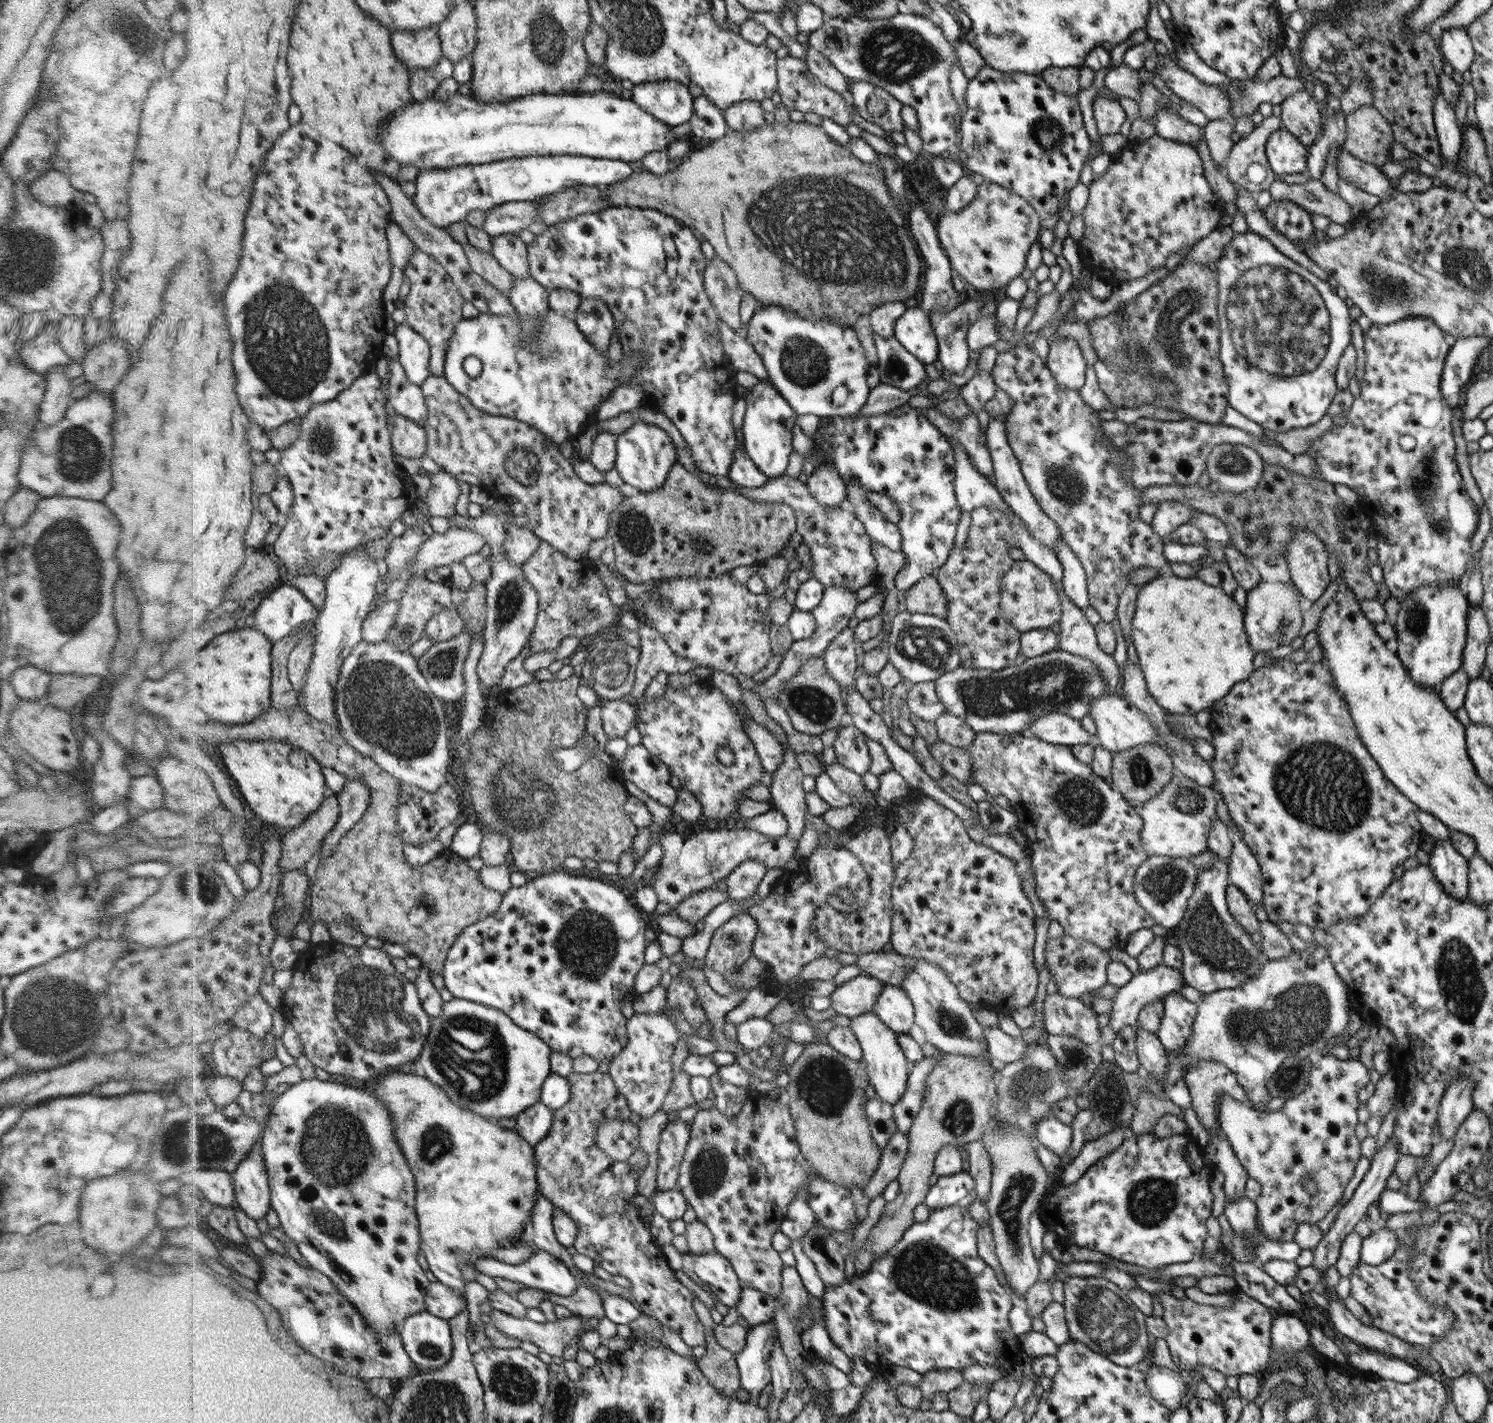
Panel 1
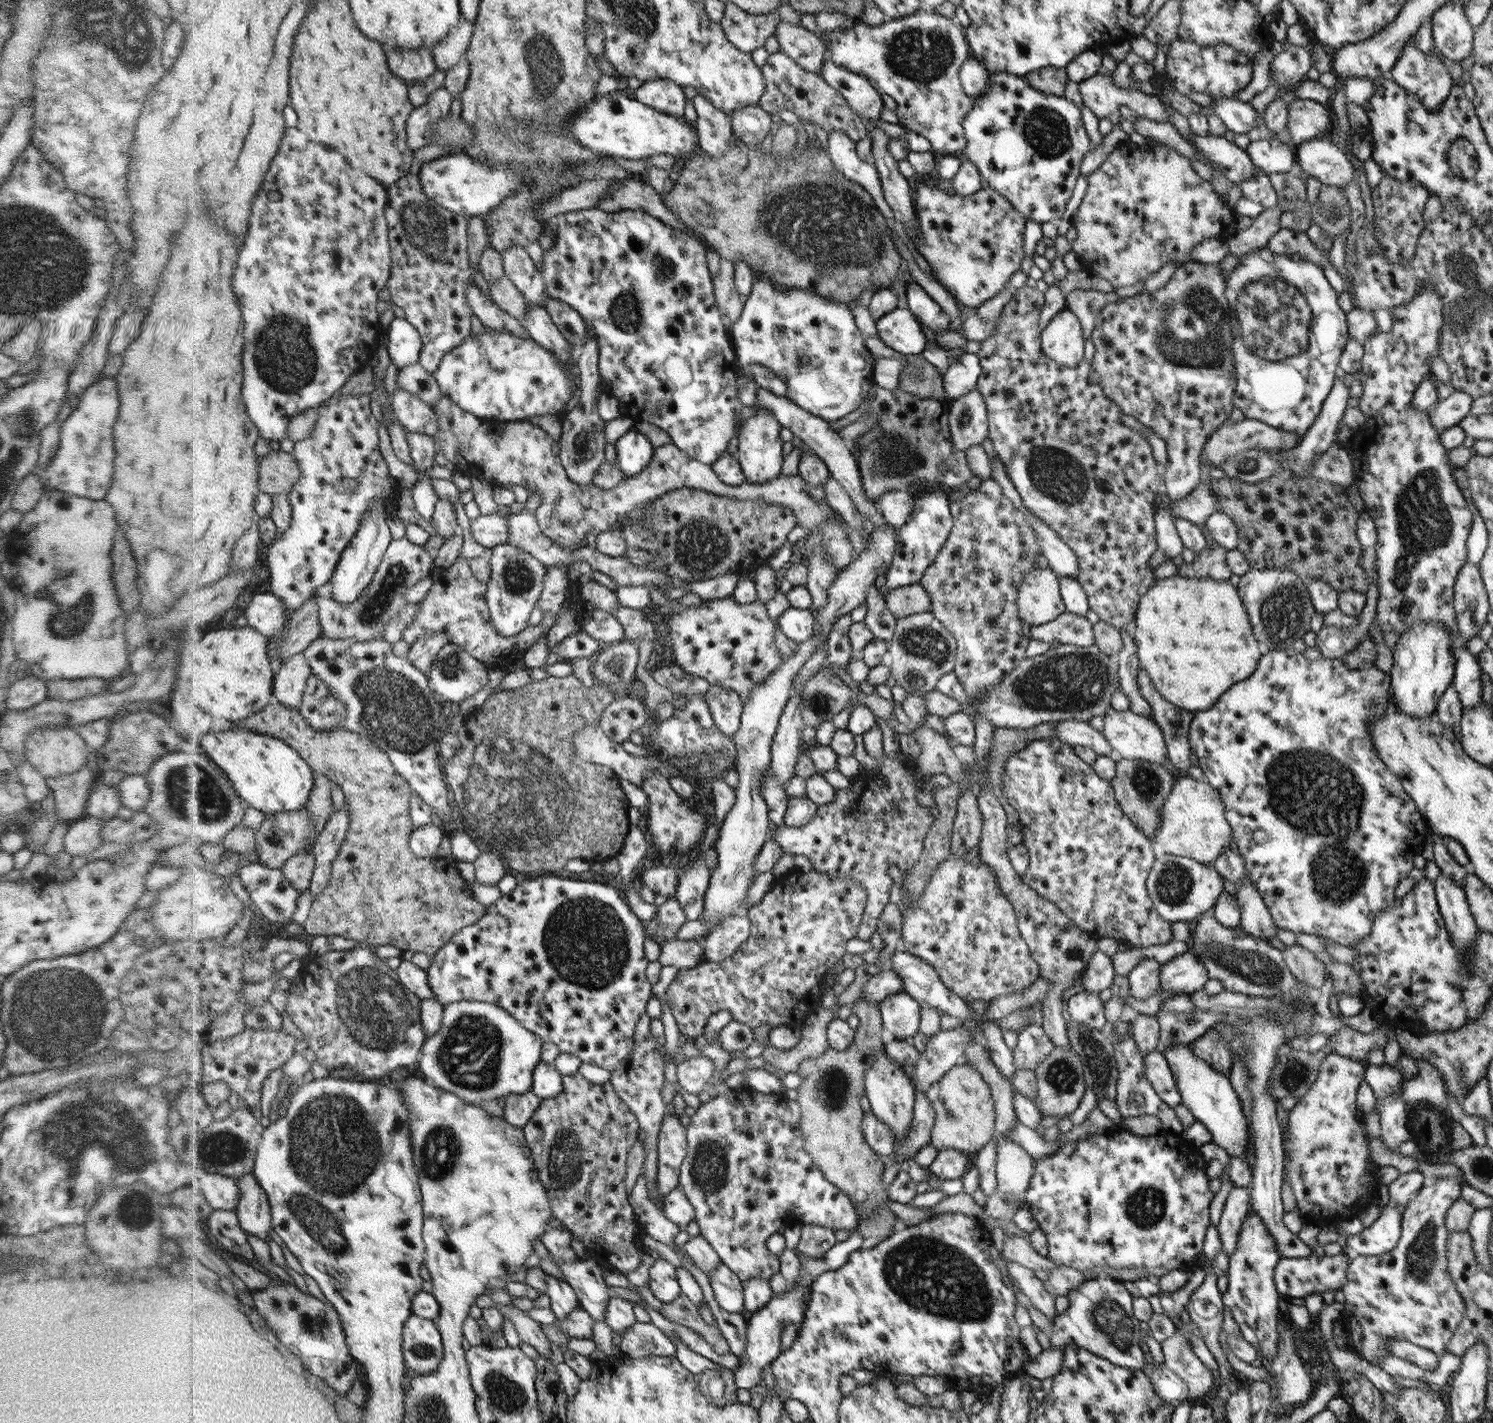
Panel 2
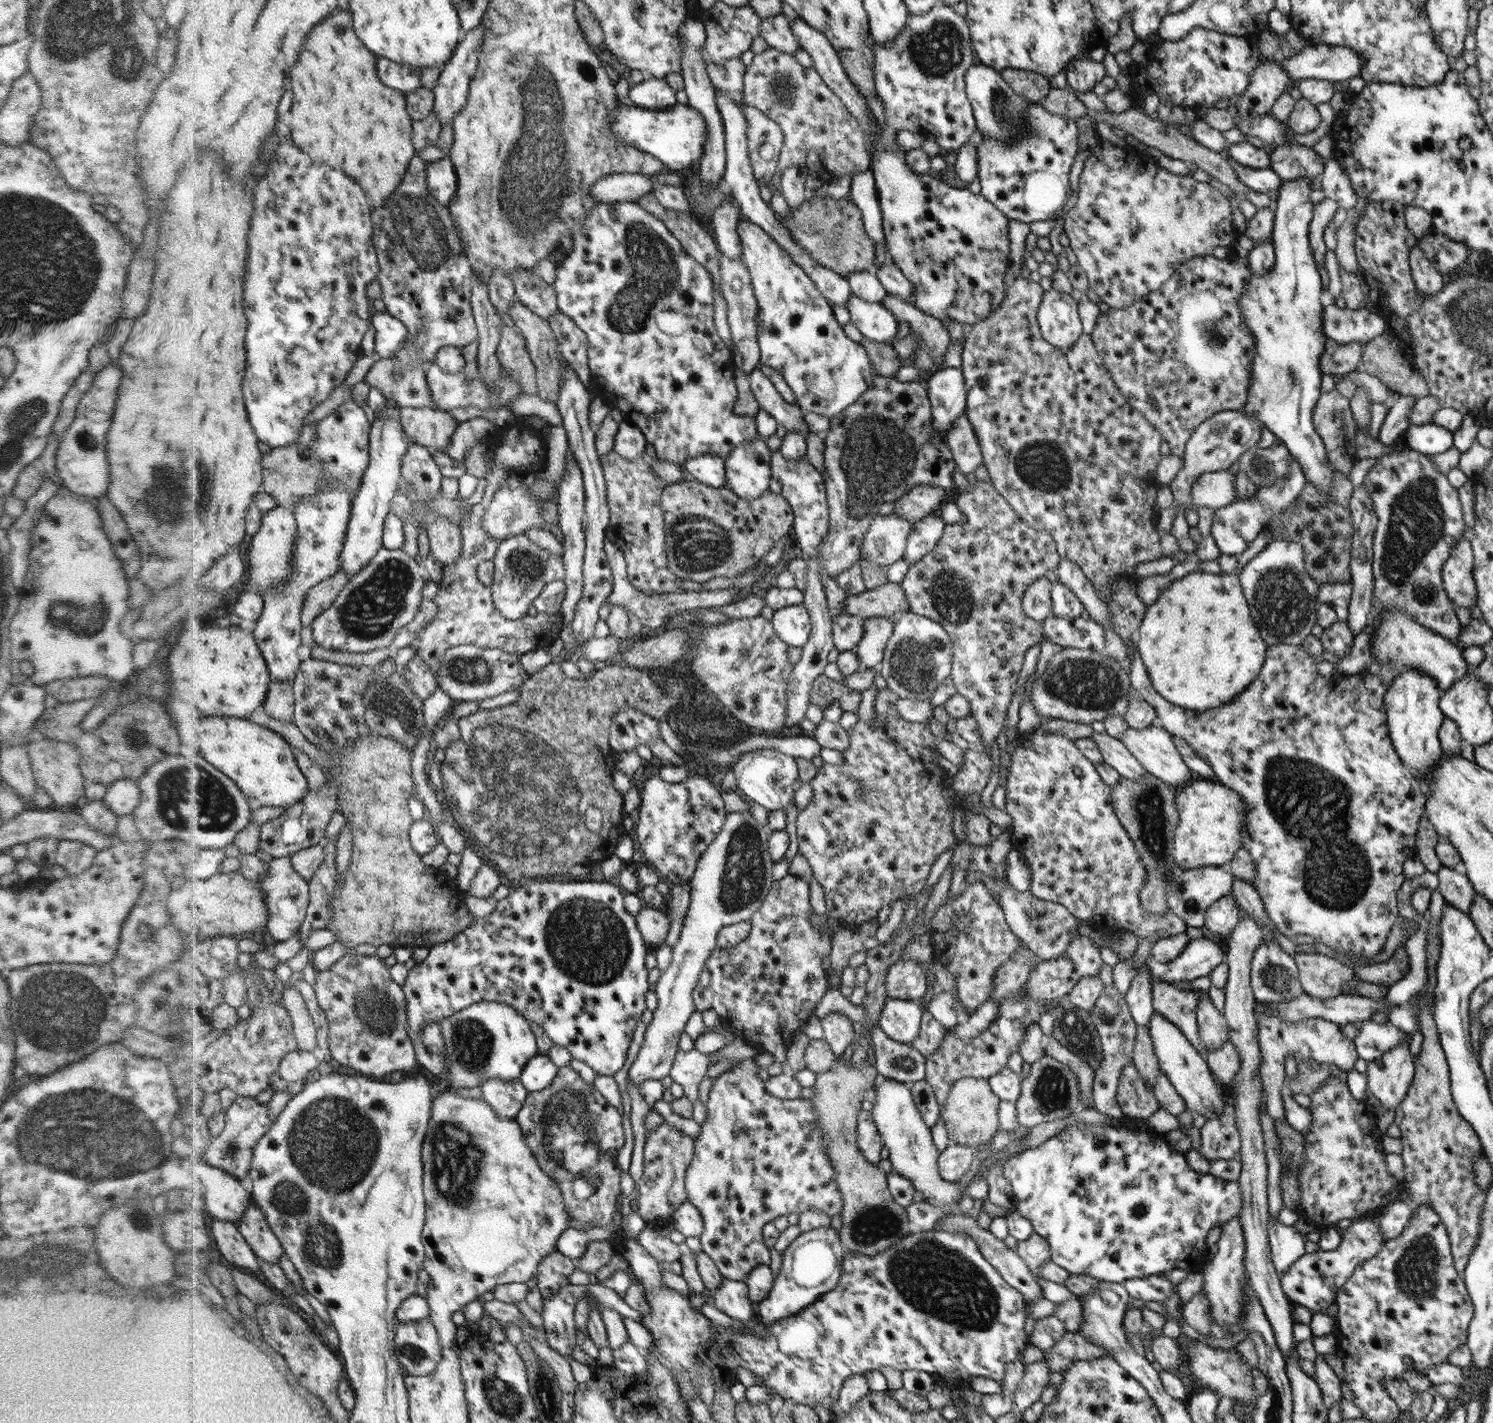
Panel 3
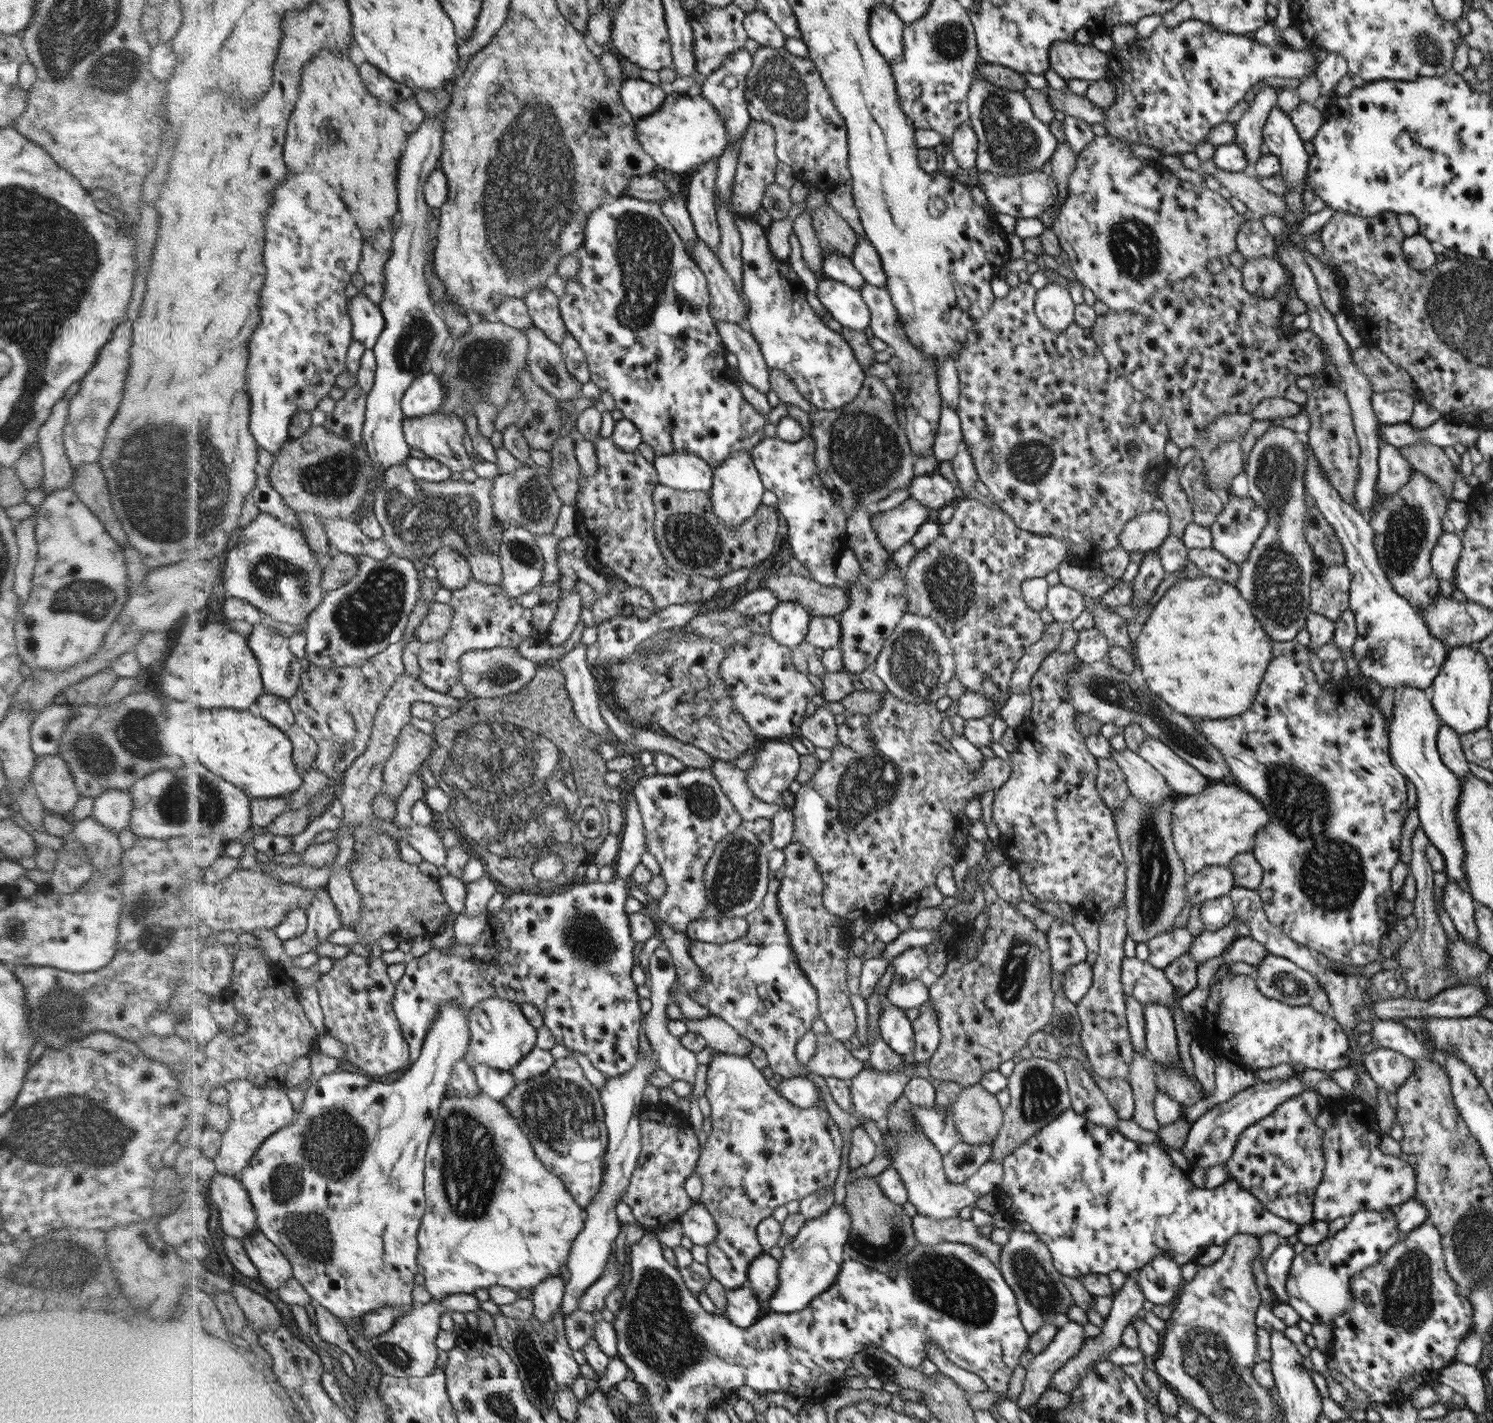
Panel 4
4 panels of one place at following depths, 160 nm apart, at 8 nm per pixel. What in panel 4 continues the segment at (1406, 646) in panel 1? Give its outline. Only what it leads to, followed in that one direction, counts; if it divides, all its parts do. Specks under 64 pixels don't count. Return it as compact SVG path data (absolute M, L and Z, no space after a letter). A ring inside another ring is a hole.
M1405 687L1400 700L1393 702L1393 717L1389 727L1389 754L1400 772L1407 776L1414 784L1417 794L1417 812L1420 820L1419 826L1441 853L1445 862L1444 873L1450 881L1458 884L1460 889L1468 890L1466 873L1464 870L1465 850L1461 839L1459 822L1456 818L1457 804L1461 795L1461 780L1442 762L1437 749L1437 734L1442 722L1434 710L1432 701L1426 697L1424 690Z

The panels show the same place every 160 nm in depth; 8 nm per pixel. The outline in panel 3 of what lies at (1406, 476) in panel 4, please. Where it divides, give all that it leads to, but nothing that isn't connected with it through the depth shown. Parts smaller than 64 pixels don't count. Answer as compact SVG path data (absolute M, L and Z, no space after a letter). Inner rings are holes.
M1412 396L1397 398L1394 407L1389 410L1388 415L1382 422L1382 428L1380 428L1378 440L1382 445L1391 447L1400 438L1401 434L1412 426L1410 412L1412 412L1416 400L1418 399Z

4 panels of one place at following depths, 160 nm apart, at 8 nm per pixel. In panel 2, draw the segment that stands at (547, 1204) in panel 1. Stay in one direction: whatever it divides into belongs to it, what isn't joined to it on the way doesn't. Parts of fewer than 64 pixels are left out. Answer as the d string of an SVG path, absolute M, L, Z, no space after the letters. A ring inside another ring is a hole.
M574 1258L570 1262L561 1262L558 1267L564 1280L574 1289L579 1306L588 1312L595 1322L604 1321L609 1299L613 1295L603 1279L607 1268L590 1258Z

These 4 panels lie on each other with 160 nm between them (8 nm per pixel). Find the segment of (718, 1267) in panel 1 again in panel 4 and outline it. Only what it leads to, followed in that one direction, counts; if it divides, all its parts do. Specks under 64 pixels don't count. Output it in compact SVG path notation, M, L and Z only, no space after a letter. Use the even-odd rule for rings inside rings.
M748 1284L734 1290L727 1289L725 1312L725 1317L739 1327L748 1328L759 1319L760 1304Z

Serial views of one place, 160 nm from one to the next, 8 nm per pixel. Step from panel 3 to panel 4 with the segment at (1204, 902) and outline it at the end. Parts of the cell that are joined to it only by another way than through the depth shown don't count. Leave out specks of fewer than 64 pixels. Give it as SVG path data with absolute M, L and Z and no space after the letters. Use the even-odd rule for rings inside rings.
M1212 865L1189 875L1186 888L1186 904L1190 902L1196 909L1204 901L1227 896L1235 889L1235 875L1228 866Z

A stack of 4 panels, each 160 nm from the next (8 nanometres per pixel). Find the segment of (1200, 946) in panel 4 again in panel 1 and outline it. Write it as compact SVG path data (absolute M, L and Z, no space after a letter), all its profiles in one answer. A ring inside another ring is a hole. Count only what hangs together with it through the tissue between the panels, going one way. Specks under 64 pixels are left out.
M1165 964L1134 974L1128 984L1118 987L1113 997L1109 1025L1115 1034L1120 1034L1124 1026L1136 1027L1144 1006L1163 1000L1185 985L1182 971Z

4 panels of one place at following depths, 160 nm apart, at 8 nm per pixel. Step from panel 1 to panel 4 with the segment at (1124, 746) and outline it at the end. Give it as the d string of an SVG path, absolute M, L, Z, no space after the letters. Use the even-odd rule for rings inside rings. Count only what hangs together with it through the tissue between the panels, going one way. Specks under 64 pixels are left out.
M1146 735L1137 753L1166 779L1175 796L1198 795L1210 784L1196 767L1161 740Z

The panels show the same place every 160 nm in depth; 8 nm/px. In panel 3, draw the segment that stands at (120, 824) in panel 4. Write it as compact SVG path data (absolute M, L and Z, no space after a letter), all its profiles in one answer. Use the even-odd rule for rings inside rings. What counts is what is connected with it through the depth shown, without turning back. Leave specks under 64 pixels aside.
M120 779L114 781L105 793L103 801L118 817L124 814L133 814L140 800L140 787L136 780Z

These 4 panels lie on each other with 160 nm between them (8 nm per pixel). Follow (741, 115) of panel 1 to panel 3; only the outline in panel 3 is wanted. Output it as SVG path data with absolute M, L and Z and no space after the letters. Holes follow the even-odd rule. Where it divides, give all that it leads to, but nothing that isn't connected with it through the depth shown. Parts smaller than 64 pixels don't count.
M744 105L747 120L747 147L753 177L759 183L770 184L779 163L783 143L780 125L761 110Z

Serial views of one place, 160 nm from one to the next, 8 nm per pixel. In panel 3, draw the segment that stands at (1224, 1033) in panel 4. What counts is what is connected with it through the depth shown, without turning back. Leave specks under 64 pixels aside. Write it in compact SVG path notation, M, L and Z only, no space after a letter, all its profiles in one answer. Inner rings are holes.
M1255 1000L1255 1014L1258 1021L1257 1041L1261 1052L1258 1076L1267 1094L1267 1114L1276 1121L1286 1123L1280 1090L1285 1082L1288 1056L1293 1056L1298 1064L1305 1060L1315 1060L1318 1064L1336 1064L1344 1071L1354 1069L1359 1053L1353 1040L1342 1035L1339 1024L1328 1022L1324 1018L1308 1018L1306 1022L1286 1024L1278 1016L1264 1012L1265 1006L1266 1003Z

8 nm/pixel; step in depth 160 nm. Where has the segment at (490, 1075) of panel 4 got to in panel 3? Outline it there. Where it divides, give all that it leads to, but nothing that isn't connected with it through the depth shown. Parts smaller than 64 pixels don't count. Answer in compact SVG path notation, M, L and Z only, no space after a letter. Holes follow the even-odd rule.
M489 1078L482 1084L482 1098L500 1117L514 1119L523 1108L529 1091L518 1079Z

